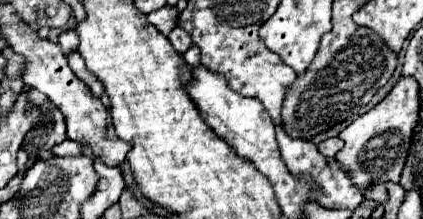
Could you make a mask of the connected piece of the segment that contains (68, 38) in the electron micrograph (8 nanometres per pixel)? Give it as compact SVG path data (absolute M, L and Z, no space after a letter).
M69 29L69 31L65 31L65 33L59 35L59 45L61 45L61 49L63 49L65 55L69 55L71 51L75 51L77 43L79 43L79 39L77 39L77 35L75 35L73 29Z

